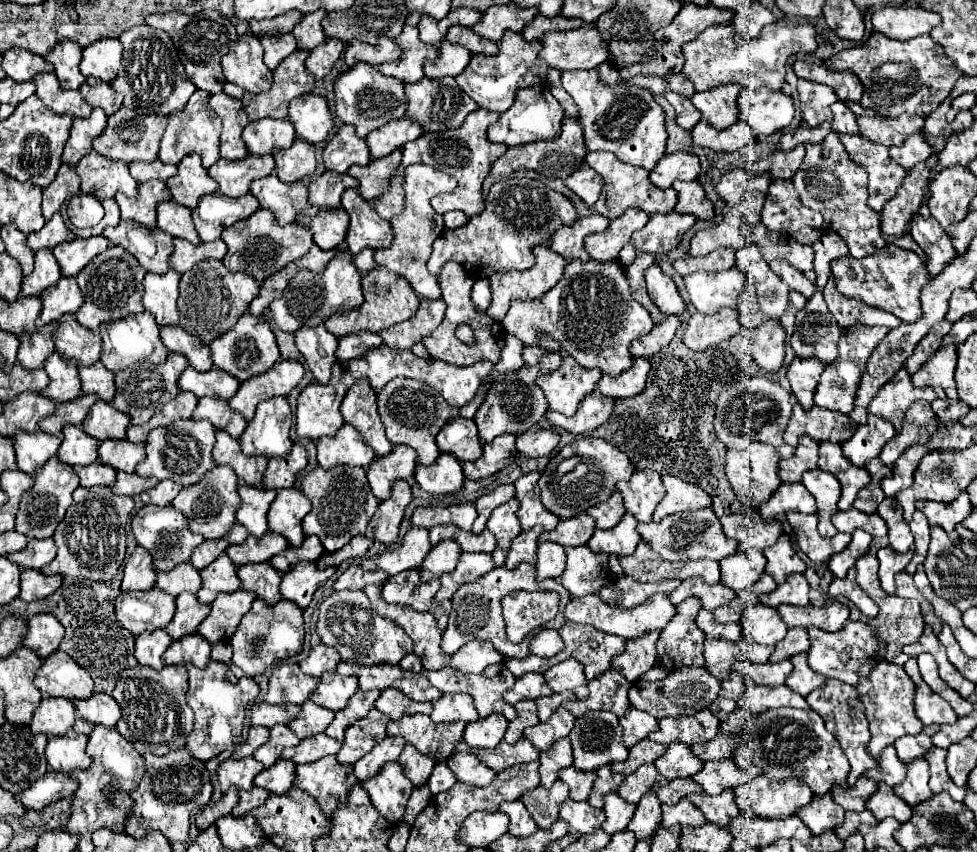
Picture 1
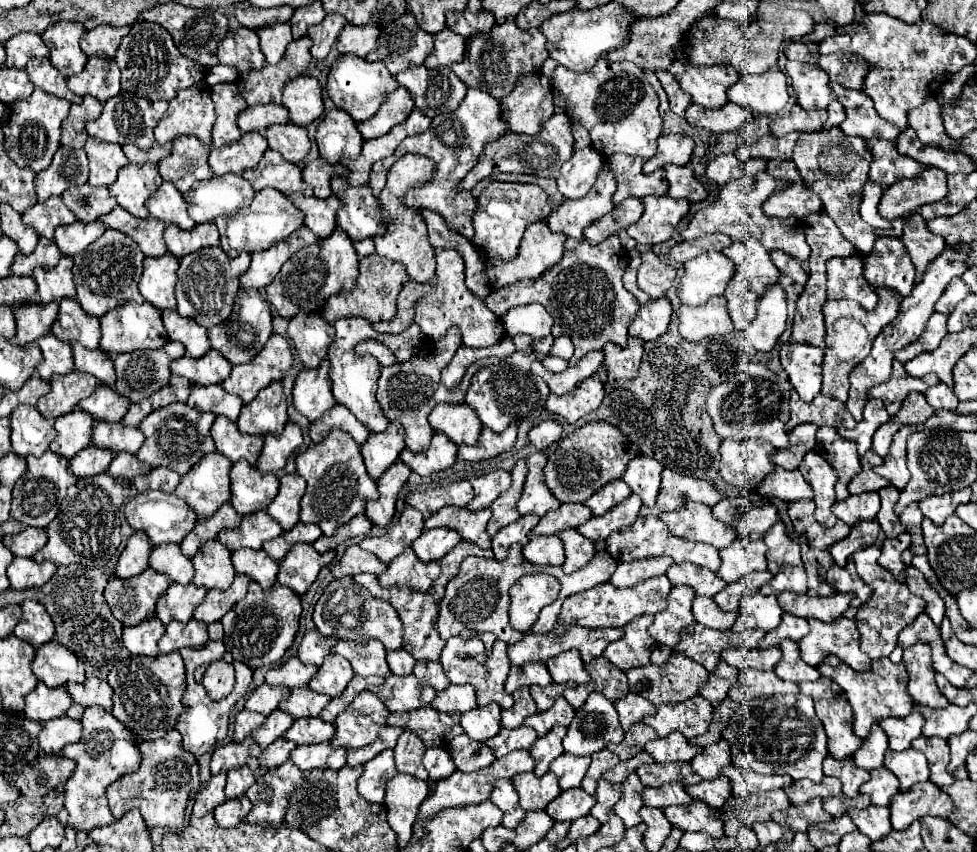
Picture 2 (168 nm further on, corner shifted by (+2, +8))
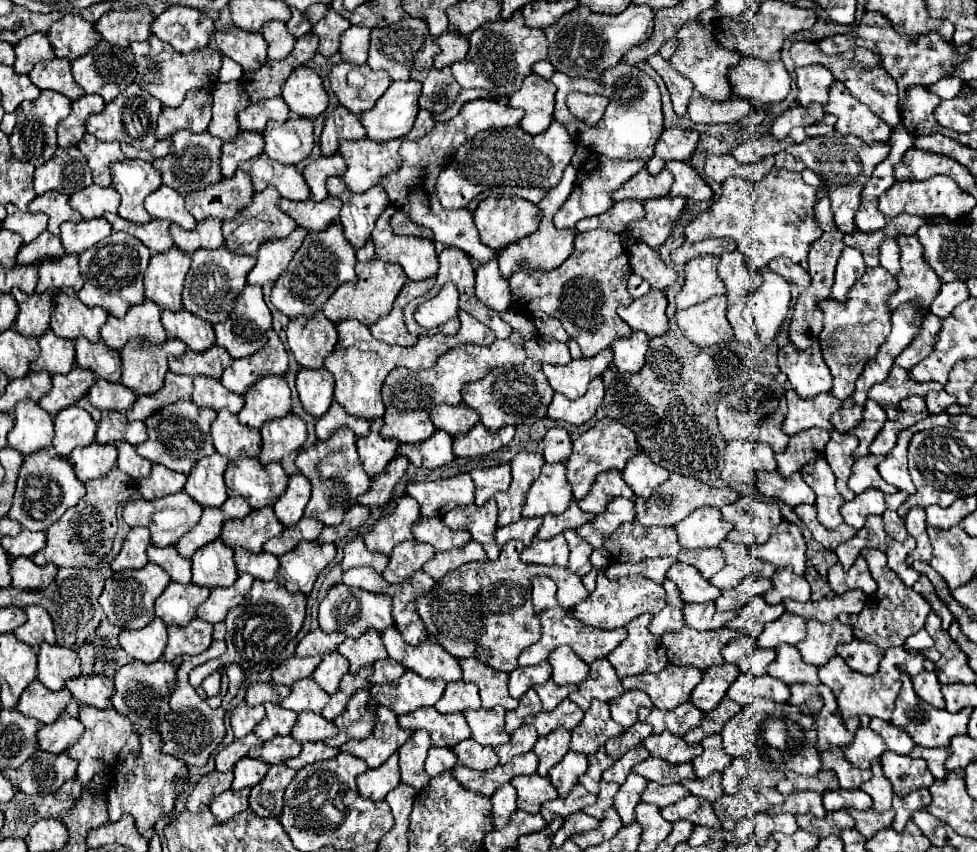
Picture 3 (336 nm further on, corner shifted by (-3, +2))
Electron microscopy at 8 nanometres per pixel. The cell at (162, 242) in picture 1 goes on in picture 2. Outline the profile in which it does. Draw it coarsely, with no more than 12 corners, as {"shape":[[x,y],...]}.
{"shape":[[117,206],[101,220],[133,238],[145,256],[167,252],[165,222]]}

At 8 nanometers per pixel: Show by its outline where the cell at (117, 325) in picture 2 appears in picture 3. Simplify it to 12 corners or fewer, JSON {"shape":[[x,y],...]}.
{"shape":[[146,298],[124,318],[108,316],[100,330],[114,350],[136,336],[160,344],[168,338],[160,306]]}

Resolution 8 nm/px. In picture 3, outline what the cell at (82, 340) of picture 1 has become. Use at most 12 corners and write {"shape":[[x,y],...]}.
{"shape":[[66,288],[50,328],[60,338],[96,342],[108,312],[88,308]]}

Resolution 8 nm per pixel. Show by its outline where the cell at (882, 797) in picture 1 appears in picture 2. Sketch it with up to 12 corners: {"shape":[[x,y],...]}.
{"shape":[[887,768],[871,772],[859,792],[875,806],[889,806],[899,780]]}

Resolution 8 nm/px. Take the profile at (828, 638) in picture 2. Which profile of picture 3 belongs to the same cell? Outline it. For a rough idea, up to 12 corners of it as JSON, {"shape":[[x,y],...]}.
{"shape":[[808,620],[796,644],[806,664],[824,666],[852,640],[840,620]]}

